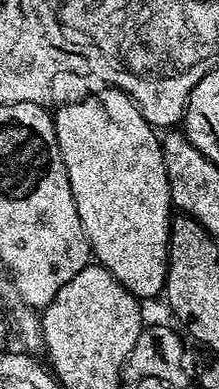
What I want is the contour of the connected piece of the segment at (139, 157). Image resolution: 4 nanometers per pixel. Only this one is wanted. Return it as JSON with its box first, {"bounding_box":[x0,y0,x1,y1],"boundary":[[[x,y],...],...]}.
{"bounding_box":[53,88,171,299],"boundary":[[[114,88],[99,89],[81,101],[62,104],[56,110],[53,126],[67,167],[67,179],[71,179],[71,195],[75,195],[75,207],[96,264],[111,271],[134,297],[146,299],[156,293],[158,296],[165,287],[171,228],[167,171],[163,167],[158,130],[143,119],[137,104],[124,91]]]}

